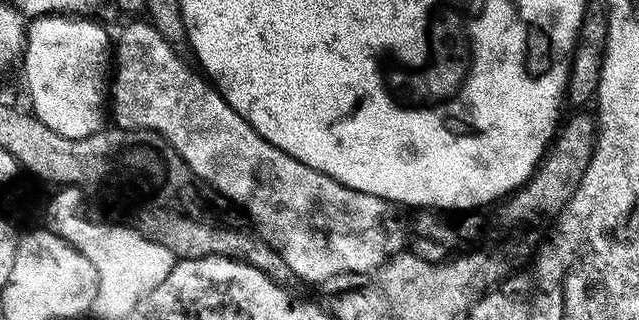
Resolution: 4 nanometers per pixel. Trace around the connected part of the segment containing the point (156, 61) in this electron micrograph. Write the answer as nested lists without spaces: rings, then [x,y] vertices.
[[[149,21],[127,25],[118,40],[116,37],[113,48],[111,116],[117,119],[114,120],[116,127],[146,128],[159,133],[181,155],[202,185],[209,184],[205,186],[229,199],[258,229],[272,237],[294,277],[322,282],[343,271],[368,273],[380,269],[386,260],[406,247],[405,224],[395,213],[385,209],[388,208],[386,201],[351,190],[327,174],[303,166],[303,162],[291,158],[291,154],[283,154],[279,146],[271,146],[267,138],[260,136],[242,116],[231,110],[228,102],[200,71],[192,72],[177,57],[178,49],[167,43]]]

